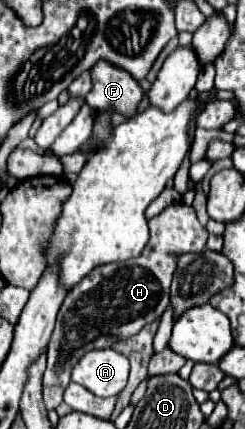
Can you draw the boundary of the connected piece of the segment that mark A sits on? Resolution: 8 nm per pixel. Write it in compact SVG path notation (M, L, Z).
M113 348L91 350L81 356L71 372L71 382L85 386L95 396L117 396L129 376L129 360Z

